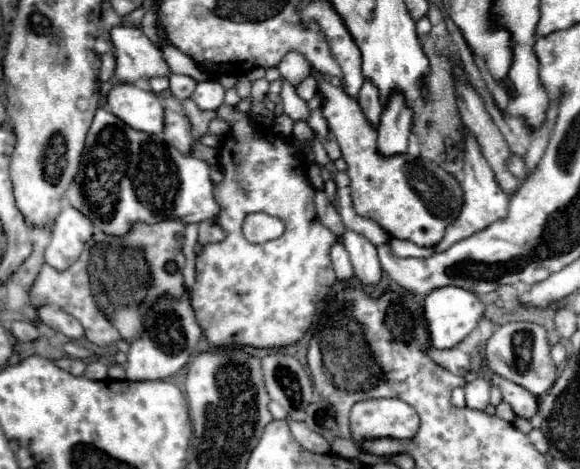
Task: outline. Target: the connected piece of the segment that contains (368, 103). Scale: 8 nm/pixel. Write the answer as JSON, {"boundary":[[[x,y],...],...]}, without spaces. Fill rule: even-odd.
{"boundary":[[[365,80],[363,86],[361,86],[361,92],[357,96],[357,102],[361,104],[365,116],[371,120],[371,124],[377,128],[379,124],[379,116],[383,112],[383,106],[381,106],[381,98],[379,98],[379,92],[377,92],[377,86],[371,82],[371,80]]]}

